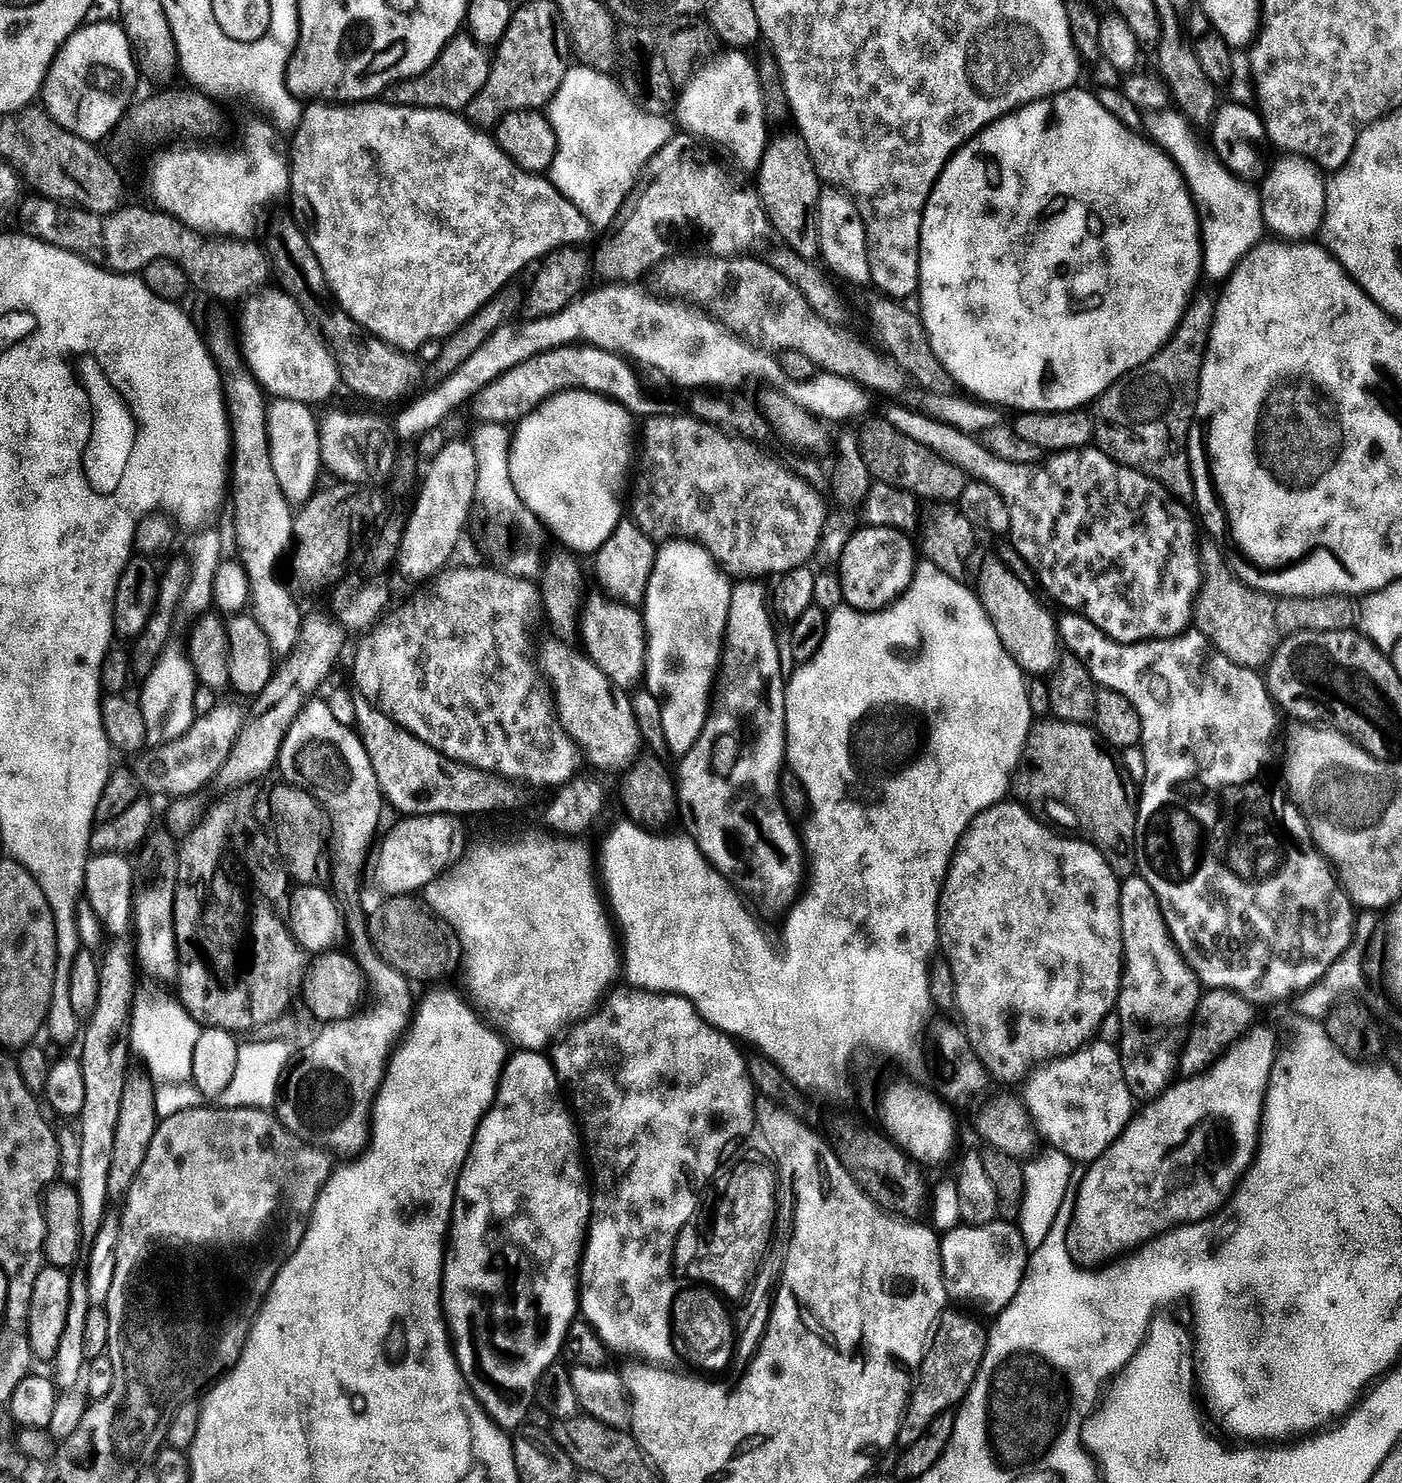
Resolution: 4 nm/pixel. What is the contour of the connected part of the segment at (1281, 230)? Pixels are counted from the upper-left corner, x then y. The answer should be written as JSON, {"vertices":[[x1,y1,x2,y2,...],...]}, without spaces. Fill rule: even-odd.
{"vertices":[[1285,155,1268,172,1260,188,1258,203,1267,231,1284,242,1308,242,1321,231,1324,223,1326,180,1311,160]]}

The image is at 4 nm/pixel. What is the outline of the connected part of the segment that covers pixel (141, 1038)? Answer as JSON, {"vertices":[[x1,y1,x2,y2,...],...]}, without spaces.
{"vertices":[[166,996,137,997,133,1003,130,1021,130,1048,140,1055,142,1063,148,1067,147,1075,157,1085,178,1087,191,1085,194,1070,194,1050,201,1034,201,1025,175,999]]}

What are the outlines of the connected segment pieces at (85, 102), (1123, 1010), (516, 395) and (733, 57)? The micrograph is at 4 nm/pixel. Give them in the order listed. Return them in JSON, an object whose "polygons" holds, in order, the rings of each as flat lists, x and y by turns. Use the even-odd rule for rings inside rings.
{"polygons":[[[119,23,86,24,85,26,82,26,82,34,90,34,90,32,94,32,94,42,92,42,94,46,92,46,92,48,82,48,82,50,78,50,78,34,75,32,73,36,64,43,63,48,57,52,56,61,52,63,50,70,48,71,48,77,44,79,44,87,42,89,42,107,44,111,52,117,52,121,56,123,58,127,64,129,65,132,68,132,69,135,76,136,79,140,86,140,89,144,96,146,100,144,99,140,103,140,104,142,111,137,112,132,118,126,120,120,125,116,125,112,127,112,130,107,130,101,128,101,128,75,133,75,134,64,131,59,124,60,124,52,126,56,130,45,127,36,124,34,124,29]],[[1139,874,1127,877,1120,885,1120,913,1124,943,1124,976,1120,979,1120,998,1114,1009,1115,1015,1120,1015,1120,1065,1133,1101,1151,1102,1172,1087,1177,1079,1182,1045,1192,1017,1196,1015,1196,1008,1200,1004,1202,985,1172,941,1154,890,1150,890,1150,886]],[[569,346,532,357,522,362,516,369,510,370,512,373,512,416,519,422,557,393,579,390,607,397,631,414,644,418,646,388,640,385,640,380,631,367,636,369,624,356,593,346]],[[742,52,729,53,729,58,722,58,706,68,701,67,686,83,679,93,675,103,674,118,677,125,686,130,690,135,704,140,724,153,733,152,733,157,739,158,745,152,751,156,762,156,763,149,754,139,764,132,764,104,760,78,753,62]]]}

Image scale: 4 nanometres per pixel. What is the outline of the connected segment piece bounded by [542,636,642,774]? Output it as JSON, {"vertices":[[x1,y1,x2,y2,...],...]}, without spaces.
{"vertices":[[552,636,542,644,542,671,550,681,556,714,568,737,576,743,583,759,600,772,623,774,640,759,640,724,628,704,623,704,602,670,578,644,559,642]]}

